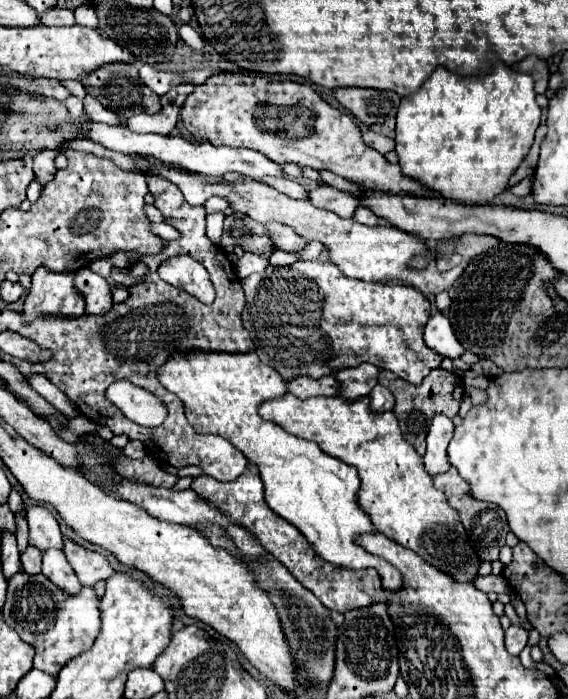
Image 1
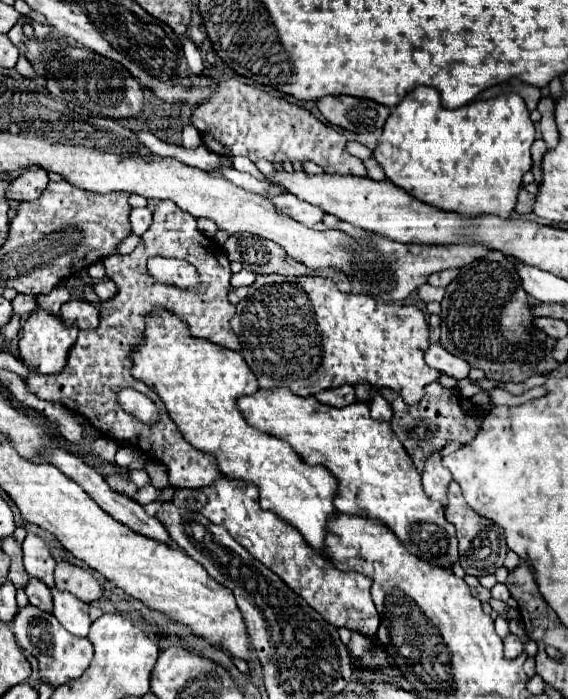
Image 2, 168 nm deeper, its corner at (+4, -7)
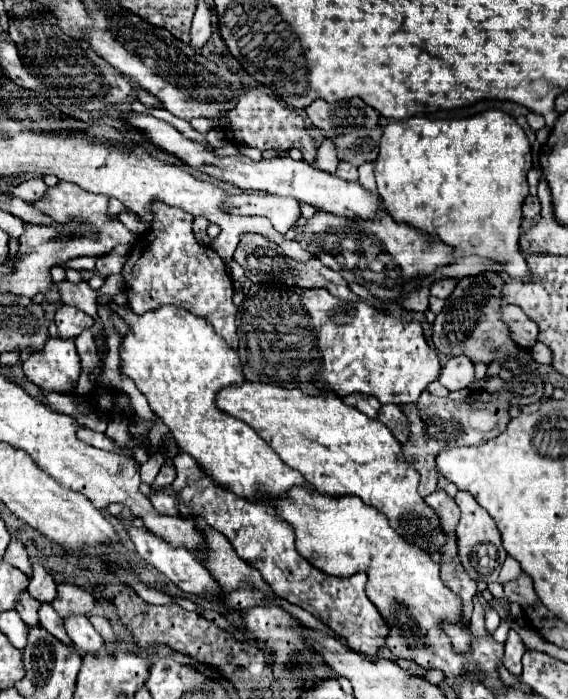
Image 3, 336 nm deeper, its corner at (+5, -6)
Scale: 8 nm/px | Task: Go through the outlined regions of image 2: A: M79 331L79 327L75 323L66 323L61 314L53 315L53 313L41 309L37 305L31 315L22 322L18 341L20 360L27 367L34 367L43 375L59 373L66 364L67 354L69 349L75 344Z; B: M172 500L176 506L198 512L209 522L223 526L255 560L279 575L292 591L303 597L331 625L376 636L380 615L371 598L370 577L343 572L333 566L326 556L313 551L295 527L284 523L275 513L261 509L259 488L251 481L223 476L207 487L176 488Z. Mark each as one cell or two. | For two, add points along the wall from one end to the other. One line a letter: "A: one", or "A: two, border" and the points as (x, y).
A: one
B: one

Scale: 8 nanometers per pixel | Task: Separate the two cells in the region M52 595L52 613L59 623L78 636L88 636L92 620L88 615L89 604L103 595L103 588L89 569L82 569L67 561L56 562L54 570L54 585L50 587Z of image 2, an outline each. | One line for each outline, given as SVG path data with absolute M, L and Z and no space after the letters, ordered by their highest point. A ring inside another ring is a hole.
M67 561L56 562L54 584L87 604L95 602L103 595L101 584L89 569L82 569Z
M57 584L50 587L52 595L52 613L59 623L78 636L88 636L92 620L88 615L89 604L57 588Z

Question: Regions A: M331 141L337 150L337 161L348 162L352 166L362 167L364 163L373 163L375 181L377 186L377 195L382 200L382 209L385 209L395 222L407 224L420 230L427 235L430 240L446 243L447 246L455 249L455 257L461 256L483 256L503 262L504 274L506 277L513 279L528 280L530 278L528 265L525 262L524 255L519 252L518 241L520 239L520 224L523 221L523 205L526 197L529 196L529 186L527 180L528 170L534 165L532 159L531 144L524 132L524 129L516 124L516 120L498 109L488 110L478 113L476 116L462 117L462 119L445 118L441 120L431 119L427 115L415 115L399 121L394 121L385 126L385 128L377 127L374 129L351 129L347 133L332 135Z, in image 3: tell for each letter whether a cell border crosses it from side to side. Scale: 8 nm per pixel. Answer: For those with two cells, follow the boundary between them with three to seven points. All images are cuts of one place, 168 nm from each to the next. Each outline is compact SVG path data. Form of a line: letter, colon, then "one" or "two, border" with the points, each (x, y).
A: two, border (383, 128), (378, 143), (378, 152), (373, 163)

